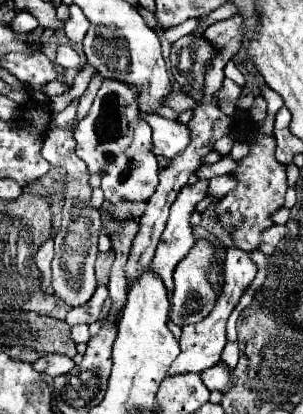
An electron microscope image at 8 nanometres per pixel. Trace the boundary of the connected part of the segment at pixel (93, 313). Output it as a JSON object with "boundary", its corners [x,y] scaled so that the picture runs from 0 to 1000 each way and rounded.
{"boundary":[[[327,686],[320,700],[314,700],[314,710],[307,710],[307,720],[300,720],[287,734],[261,739],[261,744],[234,744],[234,754],[221,758],[215,778],[221,778],[228,787],[248,787],[248,783],[307,783],[307,778],[320,778],[320,773],[333,768],[333,744],[340,744],[340,734],[347,734],[353,720],[360,720],[353,691],[347,691],[347,686]]]}

